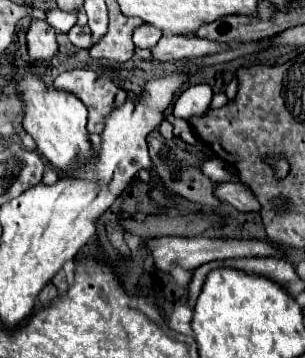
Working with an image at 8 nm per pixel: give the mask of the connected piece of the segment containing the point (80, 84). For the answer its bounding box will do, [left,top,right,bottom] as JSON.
[54,68,126,134]

